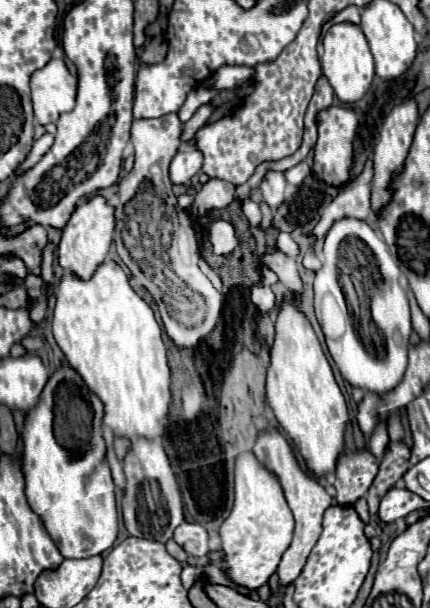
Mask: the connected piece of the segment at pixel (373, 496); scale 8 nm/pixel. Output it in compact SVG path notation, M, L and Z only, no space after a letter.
M398 441L398 443L390 443L386 449L386 455L380 463L380 471L372 483L372 487L368 489L368 507L370 507L370 515L378 513L378 503L380 497L394 487L394 483L408 471L410 463L410 449Z

